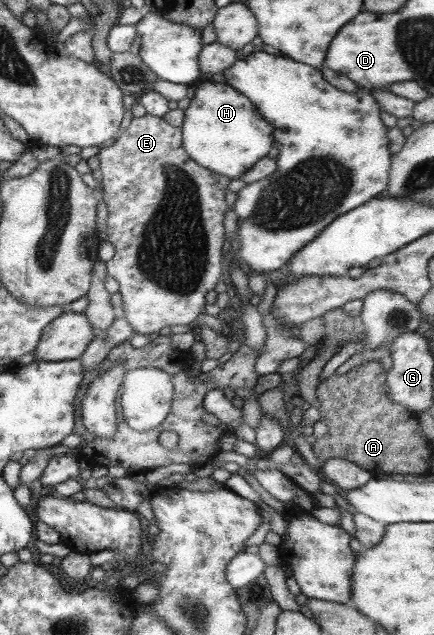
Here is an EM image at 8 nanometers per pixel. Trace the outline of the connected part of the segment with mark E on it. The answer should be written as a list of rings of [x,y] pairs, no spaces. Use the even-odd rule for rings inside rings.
[[[145,114],[144,117],[136,117],[132,119],[132,124],[122,134],[119,134],[116,141],[110,147],[102,148],[97,155],[100,161],[100,171],[102,172],[102,190],[100,194],[104,203],[108,208],[108,241],[114,245],[116,254],[113,259],[106,262],[108,276],[112,276],[119,283],[119,292],[122,296],[124,314],[130,325],[134,328],[136,334],[148,335],[149,333],[159,332],[162,327],[171,327],[177,325],[190,325],[192,321],[199,320],[200,314],[205,311],[206,293],[212,291],[220,277],[222,277],[222,248],[225,237],[225,217],[228,209],[226,203],[226,194],[228,192],[228,184],[231,180],[229,177],[213,173],[210,169],[205,169],[195,163],[182,146],[181,128],[173,127],[166,123],[163,118],[154,117]]]

